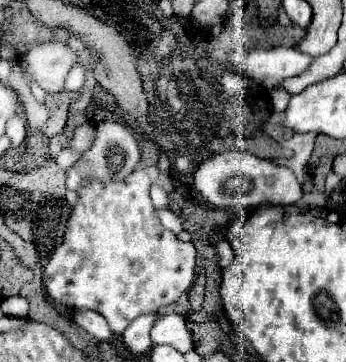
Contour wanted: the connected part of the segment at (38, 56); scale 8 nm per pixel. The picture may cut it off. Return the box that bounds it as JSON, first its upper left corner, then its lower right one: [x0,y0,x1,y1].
[20,41,78,93]

